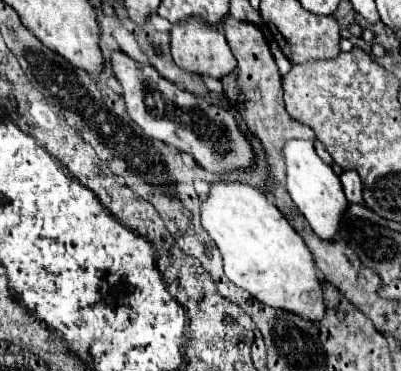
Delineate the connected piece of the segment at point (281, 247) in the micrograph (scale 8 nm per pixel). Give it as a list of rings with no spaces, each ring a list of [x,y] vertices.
[[[214,181],[210,183],[210,193],[198,203],[200,223],[218,245],[224,257],[224,273],[234,285],[246,289],[264,305],[294,311],[310,321],[324,317],[314,259],[300,235],[260,189],[242,181]]]

